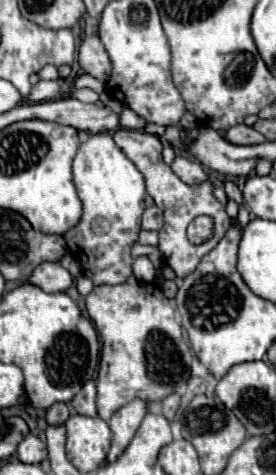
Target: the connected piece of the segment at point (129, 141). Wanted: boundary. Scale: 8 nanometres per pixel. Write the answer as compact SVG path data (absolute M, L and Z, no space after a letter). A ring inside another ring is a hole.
M118 129L114 133L114 141L126 153L126 157L138 167L138 171L144 175L148 195L164 211L164 227L158 231L158 237L160 237L158 249L162 251L164 263L176 271L178 279L184 279L184 275L190 275L198 267L200 259L208 251L212 251L212 247L216 247L216 243L226 235L228 227L232 225L232 219L226 215L224 205L214 197L214 185L210 181L204 181L200 185L186 185L184 181L180 181L174 175L170 165L166 165L162 161L162 143L156 135L150 135L150 133L144 133L144 131L134 131L134 129ZM198 215L210 215L214 219L216 233L204 245L192 245L186 239L186 227Z

